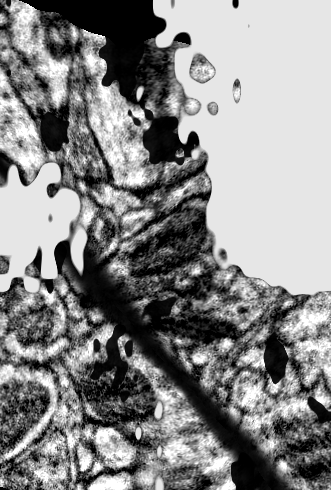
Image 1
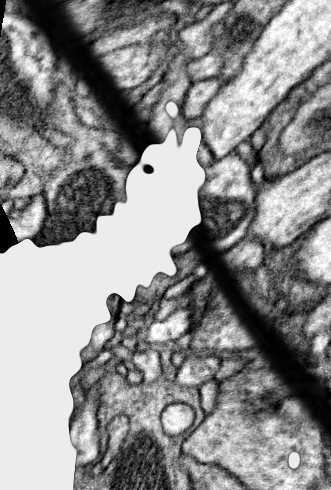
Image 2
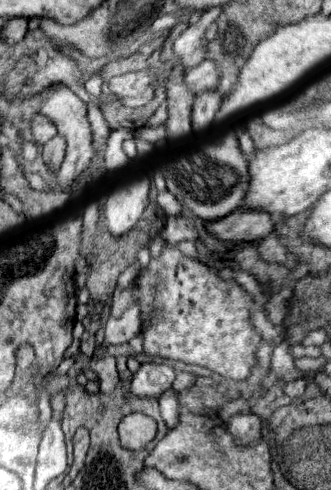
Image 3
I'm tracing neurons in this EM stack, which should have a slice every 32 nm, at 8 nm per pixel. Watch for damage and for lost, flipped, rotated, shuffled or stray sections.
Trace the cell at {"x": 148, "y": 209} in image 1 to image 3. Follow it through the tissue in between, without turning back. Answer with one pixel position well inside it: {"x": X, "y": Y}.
{"x": 241, "y": 226}

